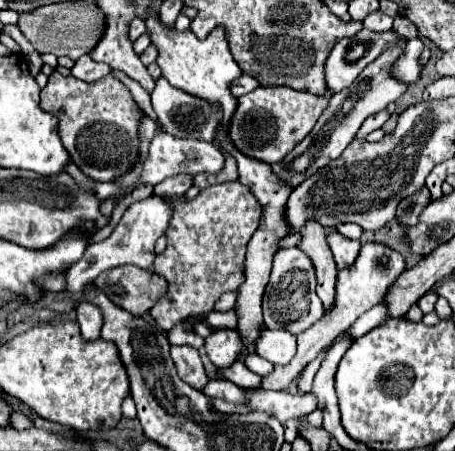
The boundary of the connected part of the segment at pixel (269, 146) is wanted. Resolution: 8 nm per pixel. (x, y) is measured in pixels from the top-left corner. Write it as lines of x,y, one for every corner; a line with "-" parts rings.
257,87
255,91
239,97
239,107
231,117
229,139
239,151
243,151
243,155
251,159
259,159
269,165
279,163
313,129
331,95
333,91
317,97
307,91
295,91
289,87

